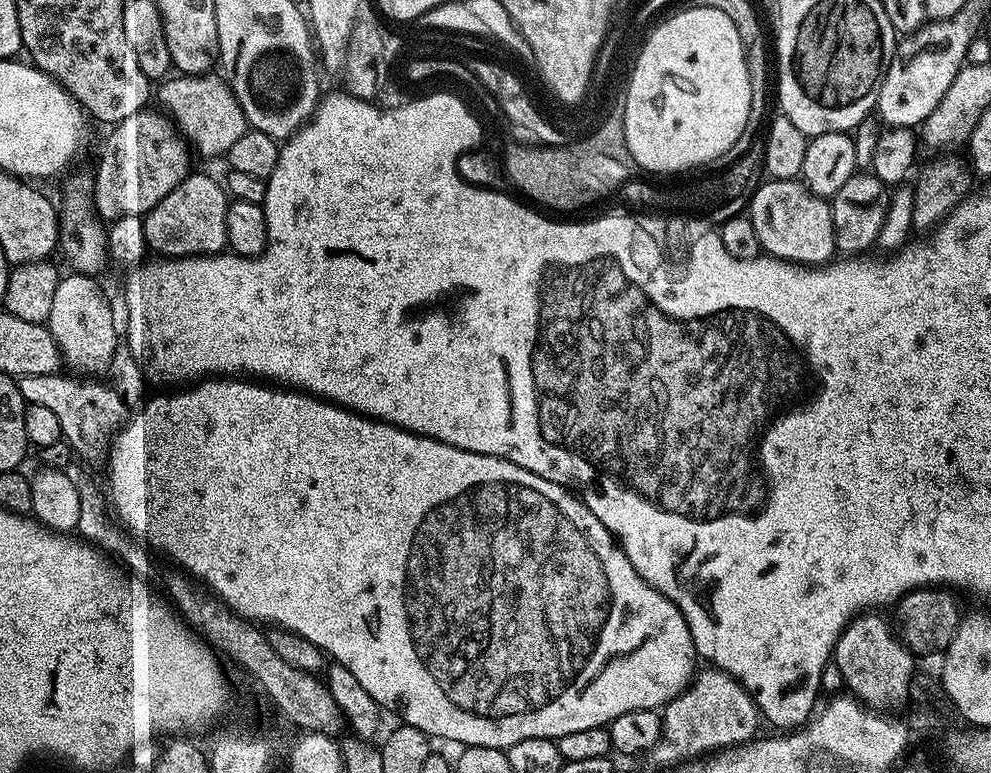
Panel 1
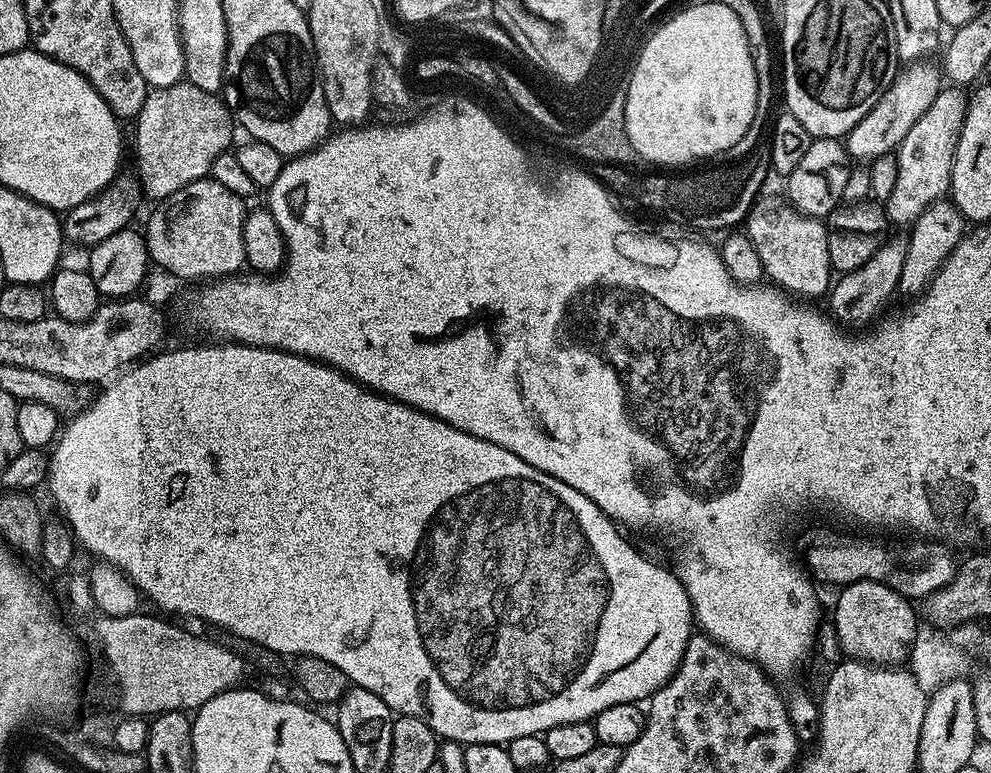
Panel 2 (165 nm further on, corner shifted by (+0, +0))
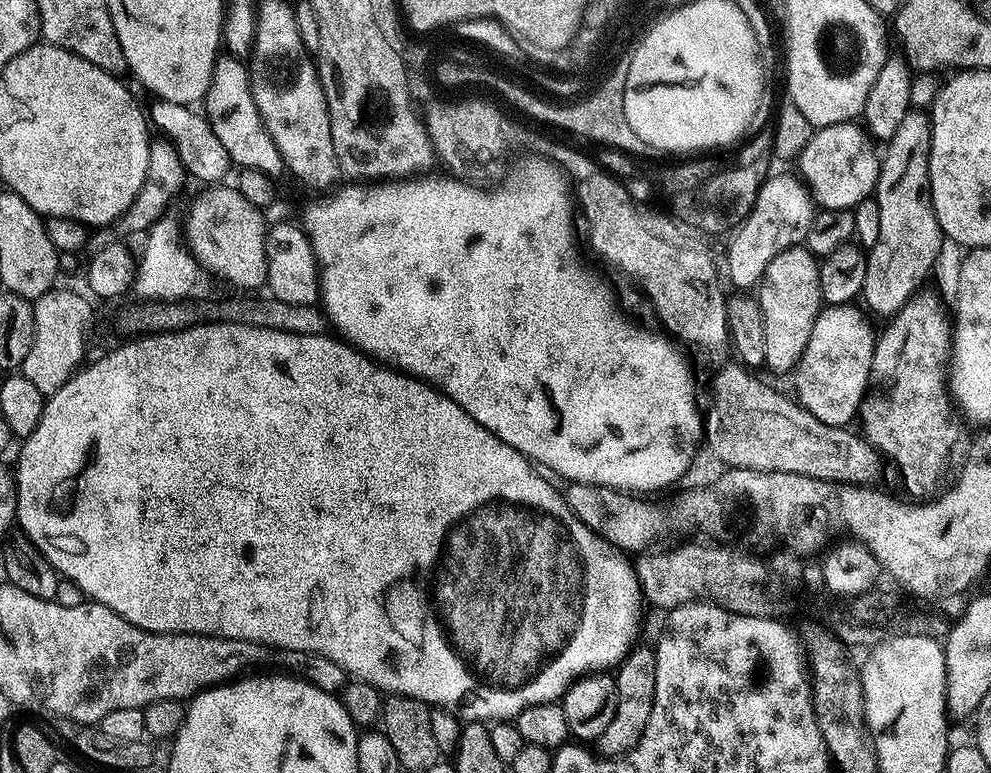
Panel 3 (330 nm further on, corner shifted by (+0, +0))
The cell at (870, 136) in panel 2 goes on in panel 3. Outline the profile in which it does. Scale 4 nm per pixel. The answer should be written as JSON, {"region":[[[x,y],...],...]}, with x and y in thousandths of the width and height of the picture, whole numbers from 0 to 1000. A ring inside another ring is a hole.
{"region":[[[864,158],[822,167],[817,184],[807,195],[805,220],[826,268],[828,264],[831,272],[860,272],[883,250],[888,207],[879,185],[877,172]]]}

